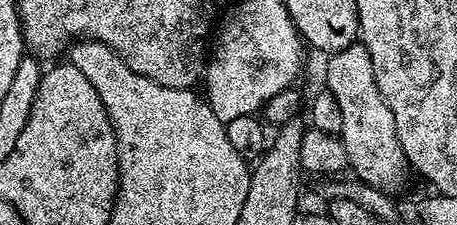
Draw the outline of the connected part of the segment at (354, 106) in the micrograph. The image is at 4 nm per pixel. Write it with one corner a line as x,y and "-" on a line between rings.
356,44
330,55
327,61
325,89
337,100
341,108
341,128
338,137
343,140
347,165
354,177
379,190
395,192
399,177
408,173
409,163
397,136
397,124
381,88
377,88
377,76
373,76
373,60
363,45

